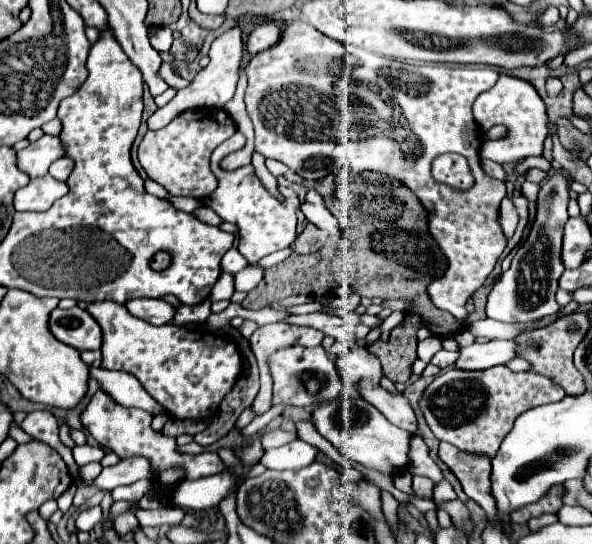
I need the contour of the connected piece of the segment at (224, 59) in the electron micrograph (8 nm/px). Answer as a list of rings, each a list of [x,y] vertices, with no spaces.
[[[233,27],[225,33],[221,33],[213,43],[211,43],[211,49],[209,49],[209,57],[211,57],[211,63],[201,69],[197,73],[197,77],[183,89],[179,89],[179,93],[165,105],[165,107],[159,107],[149,119],[147,119],[147,125],[149,129],[159,129],[159,127],[165,127],[171,119],[175,119],[177,115],[185,113],[185,111],[191,111],[191,109],[215,109],[215,107],[221,107],[225,105],[227,101],[233,99],[235,95],[235,87],[237,87],[237,81],[239,81],[239,65],[241,65],[241,51],[243,51],[243,41],[241,41],[241,31],[239,27]]]

